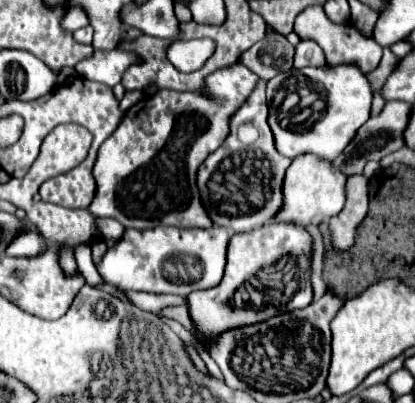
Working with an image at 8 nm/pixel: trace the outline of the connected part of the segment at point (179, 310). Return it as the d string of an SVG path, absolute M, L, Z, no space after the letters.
M168 306L168 308L164 308L164 310L160 312L160 316L166 316L166 318L170 318L170 320L176 320L176 322L180 322L184 328L188 328L188 330L190 330L190 326L192 326L192 322L190 322L190 318L188 318L186 306Z

